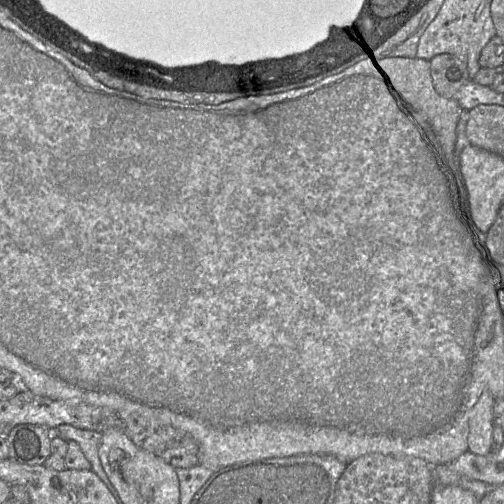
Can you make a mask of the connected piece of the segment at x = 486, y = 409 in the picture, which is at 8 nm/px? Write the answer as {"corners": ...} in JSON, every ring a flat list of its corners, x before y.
{"corners":[[480,399,472,407,469,419,468,452,484,456,490,452,493,434,493,401]]}

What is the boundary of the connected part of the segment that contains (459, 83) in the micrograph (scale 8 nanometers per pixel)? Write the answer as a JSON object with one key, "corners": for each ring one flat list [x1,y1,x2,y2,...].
{"corners":[[441,53,429,61,434,87,442,96,453,98,464,84,471,81,467,64,453,54]]}

